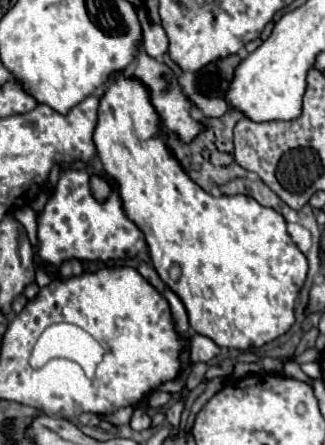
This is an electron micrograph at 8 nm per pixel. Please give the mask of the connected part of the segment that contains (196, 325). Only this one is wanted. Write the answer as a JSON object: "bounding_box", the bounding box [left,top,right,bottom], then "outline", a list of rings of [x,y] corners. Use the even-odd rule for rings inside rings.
{"bounding_box":[94,71,308,351],"outline":[[[122,71],[114,73],[114,81],[100,97],[94,145],[104,171],[108,171],[108,175],[112,175],[120,183],[124,211],[128,219],[132,219],[144,233],[154,269],[184,303],[190,319],[190,329],[194,333],[210,337],[218,347],[244,351],[254,347],[258,349],[274,341],[294,325],[294,303],[304,285],[308,261],[290,239],[284,217],[268,207],[262,207],[252,197],[212,197],[210,193],[200,189],[168,149],[162,131],[162,119],[150,101],[150,89],[140,79],[130,77]],[[172,265],[180,267],[178,281],[172,281],[168,277]]]}

